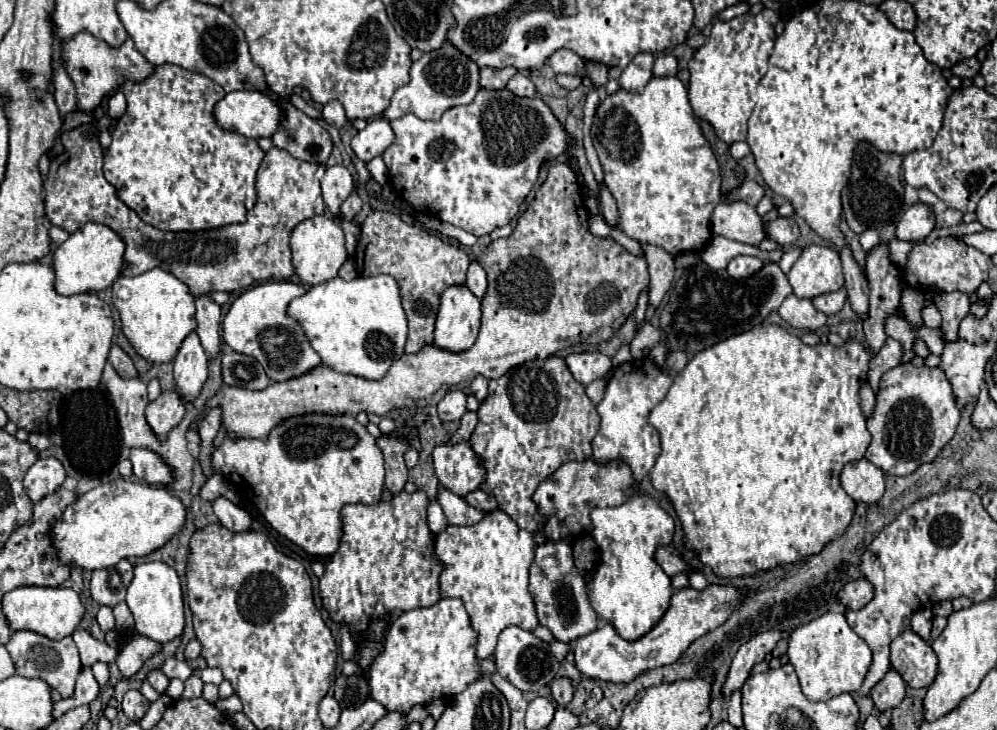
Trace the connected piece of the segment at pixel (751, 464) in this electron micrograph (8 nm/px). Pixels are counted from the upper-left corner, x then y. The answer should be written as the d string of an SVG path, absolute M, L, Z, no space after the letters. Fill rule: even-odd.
M769 324L735 334L727 340L721 340L719 344L713 344L711 348L705 348L703 352L697 352L687 362L687 366L673 378L673 386L669 388L667 396L649 414L649 424L655 426L661 436L661 454L655 466L651 468L649 476L653 488L665 492L665 496L673 504L675 514L683 526L683 536L689 550L693 550L699 562L709 566L715 576L743 578L753 576L757 572L773 570L777 566L795 564L805 556L819 554L831 540L843 536L855 514L855 500L841 488L839 474L847 462L861 460L871 442L871 434L865 428L865 418L859 404L859 388L863 380L867 380L871 360L873 352L857 340L847 340L841 346L833 344L807 346L797 336L789 334L785 328Z

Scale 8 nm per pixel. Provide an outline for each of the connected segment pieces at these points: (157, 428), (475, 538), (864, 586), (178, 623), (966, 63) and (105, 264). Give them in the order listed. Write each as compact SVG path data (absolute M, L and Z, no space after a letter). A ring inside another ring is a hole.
M163 392L155 402L145 410L147 424L159 440L165 440L167 434L183 420L185 404L177 392Z
M501 510L485 514L485 518L473 526L447 526L447 530L437 536L437 542L435 542L437 558L449 566L443 570L443 574L439 578L441 580L441 596L443 598L457 596L463 600L463 604L469 612L471 624L479 632L479 644L477 644L479 660L493 656L497 638L507 626L519 626L529 632L533 632L537 628L539 620L537 620L537 612L535 612L535 598L529 592L529 566L535 556L535 548L537 548L537 544L535 544L533 534L527 530L521 530Z
M859 578L853 580L851 584L847 584L841 592L839 592L839 600L851 608L851 610L859 610L863 606L867 606L873 600L873 586L869 580Z
M143 562L135 566L133 582L127 588L127 606L135 618L135 630L141 636L147 636L159 644L171 642L183 632L185 614L183 614L183 590L177 572L165 562Z
M967 58L951 68L951 72L959 78L975 78L979 74L979 70L981 70L981 62L977 58Z
M87 222L53 252L55 290L63 296L71 296L81 292L99 292L113 286L113 282L121 274L123 252L125 252L123 238L115 230L107 228L105 224Z

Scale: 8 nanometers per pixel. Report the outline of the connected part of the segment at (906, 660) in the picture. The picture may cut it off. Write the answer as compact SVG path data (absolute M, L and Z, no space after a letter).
M911 630L891 642L891 668L913 688L925 688L935 680L937 656L933 648Z

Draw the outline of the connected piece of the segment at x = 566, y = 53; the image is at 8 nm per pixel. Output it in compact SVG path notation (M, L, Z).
M563 48L555 54L551 54L549 58L549 66L553 68L555 74L577 74L577 76L585 76L585 70L583 70L583 58L577 56L575 52Z

